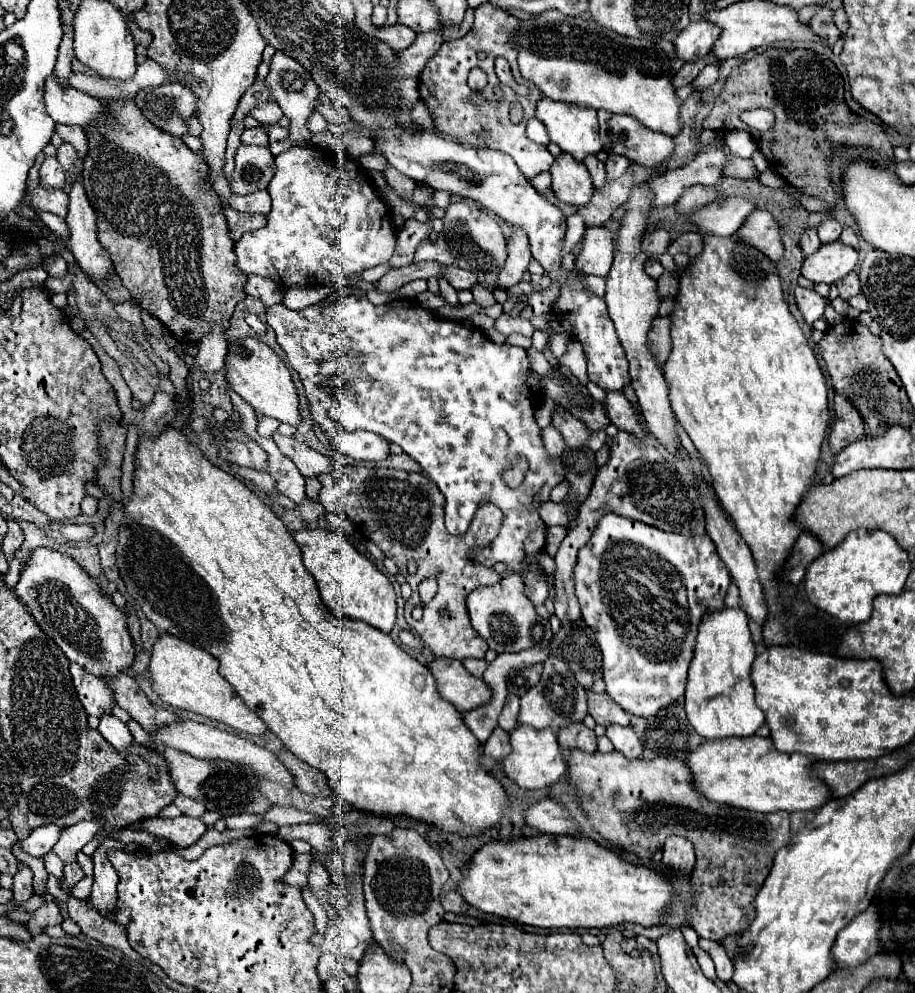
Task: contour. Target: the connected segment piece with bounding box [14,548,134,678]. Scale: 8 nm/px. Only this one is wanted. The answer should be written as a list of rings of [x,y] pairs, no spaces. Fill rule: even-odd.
[[[36,548],[26,558],[16,594],[28,606],[40,628],[60,646],[70,662],[80,664],[88,674],[114,678],[134,662],[134,644],[126,616],[116,608],[98,582],[90,578],[70,556],[50,548]]]

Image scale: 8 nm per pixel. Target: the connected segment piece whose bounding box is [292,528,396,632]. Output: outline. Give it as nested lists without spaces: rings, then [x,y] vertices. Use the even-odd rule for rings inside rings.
[[[298,530],[292,534],[298,542],[304,566],[316,578],[322,602],[338,616],[364,620],[366,624],[390,632],[396,622],[396,594],[392,582],[376,568],[374,562],[364,558],[346,538],[326,530]]]

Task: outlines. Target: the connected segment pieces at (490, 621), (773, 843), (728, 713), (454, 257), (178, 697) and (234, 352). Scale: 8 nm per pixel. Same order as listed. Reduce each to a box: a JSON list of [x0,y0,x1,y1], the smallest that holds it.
[[466,574,552,652],[566,750,790,940],[686,608,764,740],[414,200,506,282],[150,634,266,736],[226,338,302,426]]

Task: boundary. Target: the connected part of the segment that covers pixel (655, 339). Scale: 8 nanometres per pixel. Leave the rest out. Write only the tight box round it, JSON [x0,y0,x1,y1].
[648,316,670,364]

